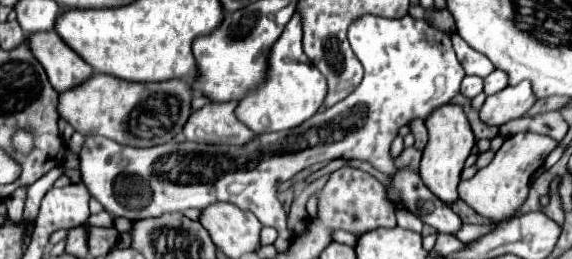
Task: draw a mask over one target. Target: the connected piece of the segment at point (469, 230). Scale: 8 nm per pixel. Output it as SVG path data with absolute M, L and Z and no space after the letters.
M465 224L455 236L459 240L473 240L473 238L481 238L481 234L489 234L491 228L493 224Z

